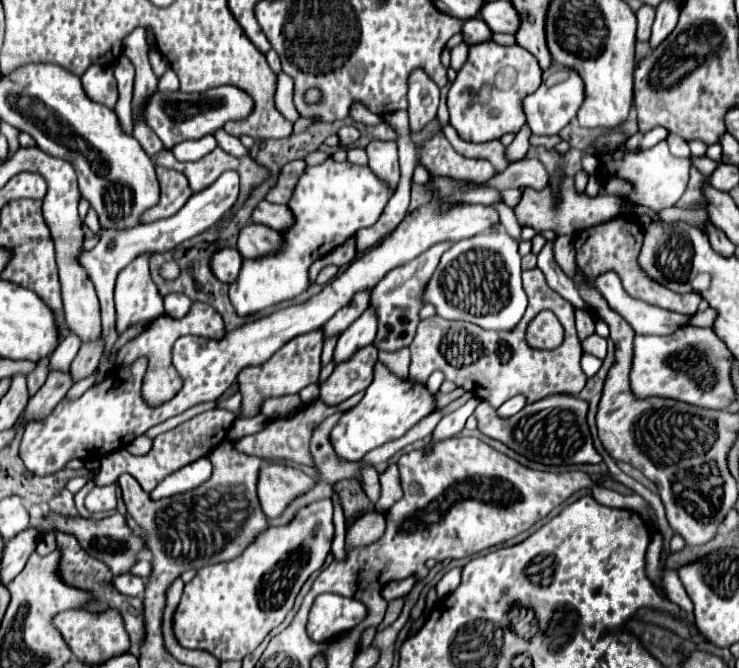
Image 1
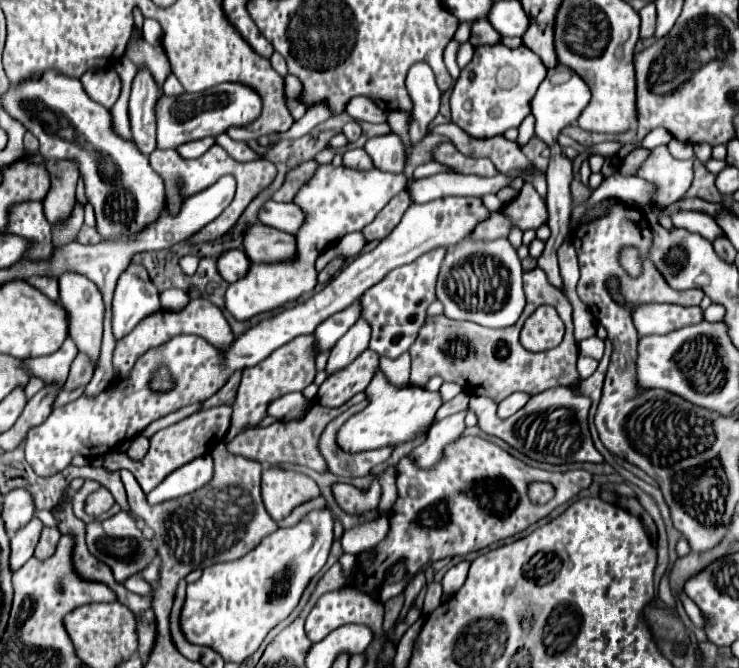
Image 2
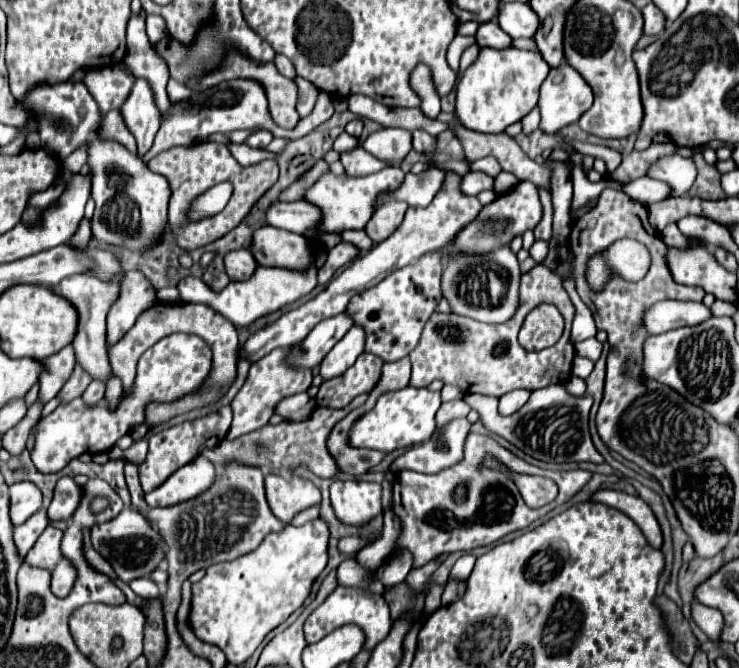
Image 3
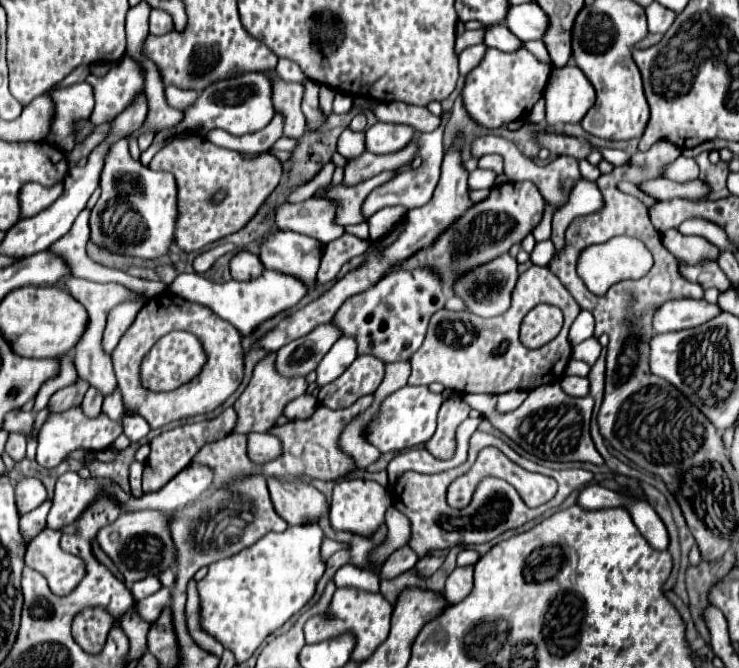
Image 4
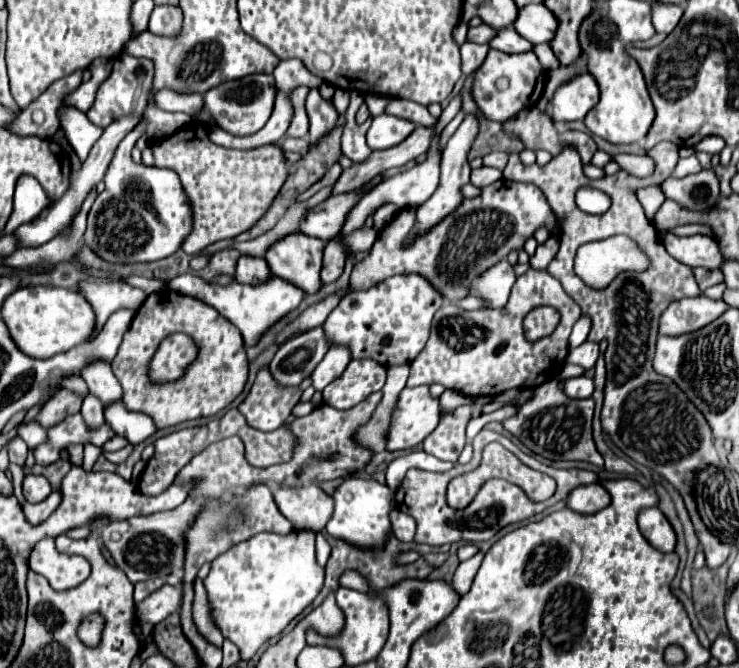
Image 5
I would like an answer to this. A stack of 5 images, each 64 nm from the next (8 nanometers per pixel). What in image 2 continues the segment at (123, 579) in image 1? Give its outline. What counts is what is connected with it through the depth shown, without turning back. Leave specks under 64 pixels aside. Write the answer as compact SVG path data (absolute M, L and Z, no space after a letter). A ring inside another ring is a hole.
M130 576L130 578L124 580L122 584L124 584L126 590L130 590L130 592L134 592L134 594L140 594L140 596L146 596L146 594L152 592L152 590L150 590L152 586L150 586L144 578L140 578L140 576Z

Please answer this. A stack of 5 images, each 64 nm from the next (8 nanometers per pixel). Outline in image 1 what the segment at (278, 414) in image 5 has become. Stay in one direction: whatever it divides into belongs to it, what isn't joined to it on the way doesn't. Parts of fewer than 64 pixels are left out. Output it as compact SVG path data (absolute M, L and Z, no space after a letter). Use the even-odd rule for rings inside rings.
M308 332L308 336L296 336L296 340L290 340L288 344L284 344L284 348L280 348L280 352L276 352L276 356L272 356L272 360L268 360L268 364L244 368L244 372L240 372L240 376L238 376L240 394L244 396L240 416L252 418L252 416L260 414L260 404L266 398L298 394L308 384L318 382L320 368L322 368L322 364L320 364L322 344L324 344L324 336L320 336L320 332Z

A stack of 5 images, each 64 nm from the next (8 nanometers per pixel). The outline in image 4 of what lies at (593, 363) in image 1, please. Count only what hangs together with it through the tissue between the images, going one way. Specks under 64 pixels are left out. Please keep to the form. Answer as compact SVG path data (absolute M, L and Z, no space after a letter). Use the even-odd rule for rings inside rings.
M570 360L568 368L566 368L568 376L588 376L588 372L590 372L590 366L582 360Z

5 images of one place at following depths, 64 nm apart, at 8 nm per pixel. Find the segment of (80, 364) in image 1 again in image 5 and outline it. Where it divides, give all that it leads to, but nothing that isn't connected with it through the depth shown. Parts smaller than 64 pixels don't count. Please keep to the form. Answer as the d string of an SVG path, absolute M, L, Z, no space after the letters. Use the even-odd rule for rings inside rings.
M62 388L60 392L56 392L56 396L52 396L52 400L48 400L48 404L36 416L36 420L44 428L50 428L56 422L60 422L62 418L66 418L68 414L80 412L80 406L82 406L82 396L76 394L76 392L70 392L70 390Z

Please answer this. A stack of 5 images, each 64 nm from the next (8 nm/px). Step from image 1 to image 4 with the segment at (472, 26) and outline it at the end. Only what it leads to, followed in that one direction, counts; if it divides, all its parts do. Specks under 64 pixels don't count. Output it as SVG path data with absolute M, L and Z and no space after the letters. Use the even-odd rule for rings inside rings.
M504 24L488 26L484 34L484 44L488 48L498 48L502 52L514 52L516 48L522 48L522 42Z

